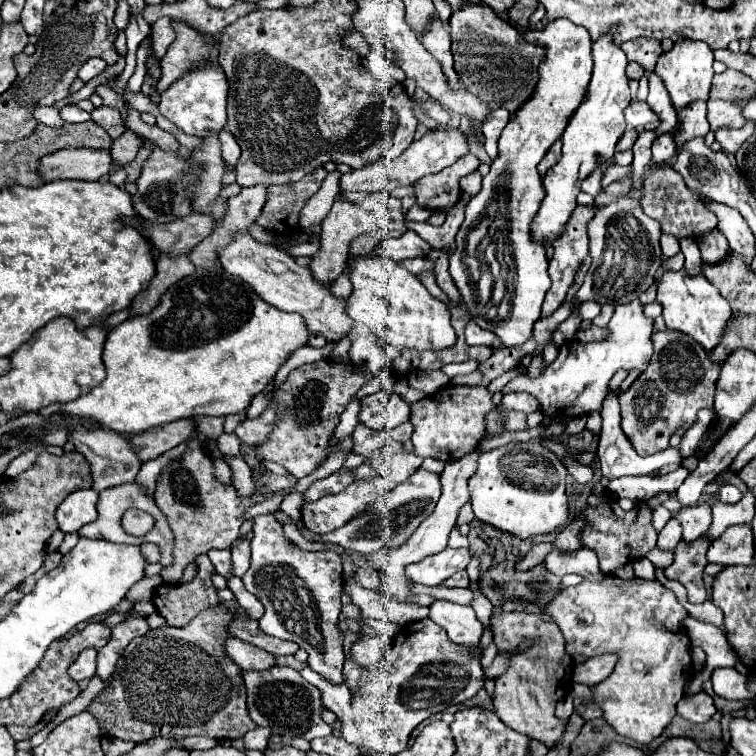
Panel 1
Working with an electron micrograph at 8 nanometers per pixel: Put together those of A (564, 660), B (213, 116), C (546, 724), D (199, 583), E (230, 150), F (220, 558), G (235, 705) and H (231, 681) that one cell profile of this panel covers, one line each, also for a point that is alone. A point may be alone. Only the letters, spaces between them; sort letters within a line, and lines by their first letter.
A C
B
D
E
F
G H

